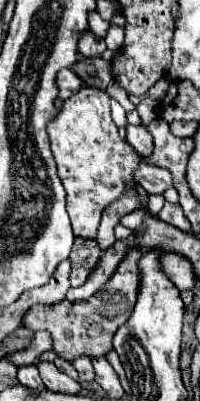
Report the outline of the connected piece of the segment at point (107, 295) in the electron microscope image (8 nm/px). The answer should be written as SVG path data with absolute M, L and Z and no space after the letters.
M130 247L126 257L118 263L110 281L96 291L90 299L84 301L60 301L54 305L34 305L32 311L24 315L22 325L32 331L48 331L52 335L52 349L58 357L73 362L80 355L88 355L92 359L106 355L112 349L112 335L116 327L128 321L132 307L136 305L136 291L138 291L138 267L136 261L140 259L140 247Z

